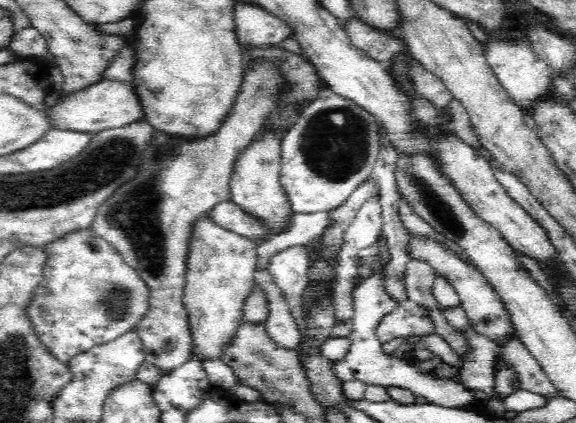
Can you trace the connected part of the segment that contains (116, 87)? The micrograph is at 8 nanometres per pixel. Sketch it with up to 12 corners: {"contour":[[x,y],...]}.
{"contour":[[103,80],[48,111],[78,133],[145,118],[133,81]]}

